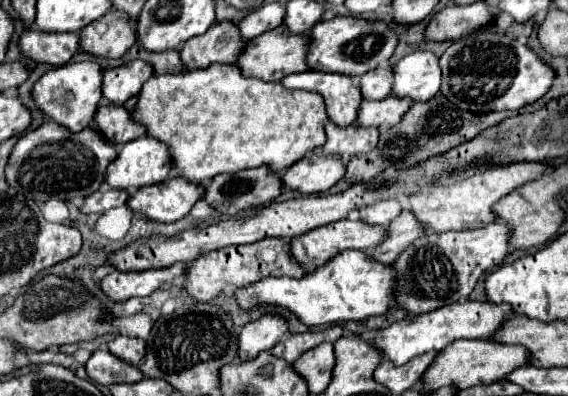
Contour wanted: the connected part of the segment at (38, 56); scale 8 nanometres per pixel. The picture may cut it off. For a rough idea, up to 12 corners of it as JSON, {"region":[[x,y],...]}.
{"region":[[77,32],[21,36],[21,50],[35,62],[67,64],[79,52]]}

